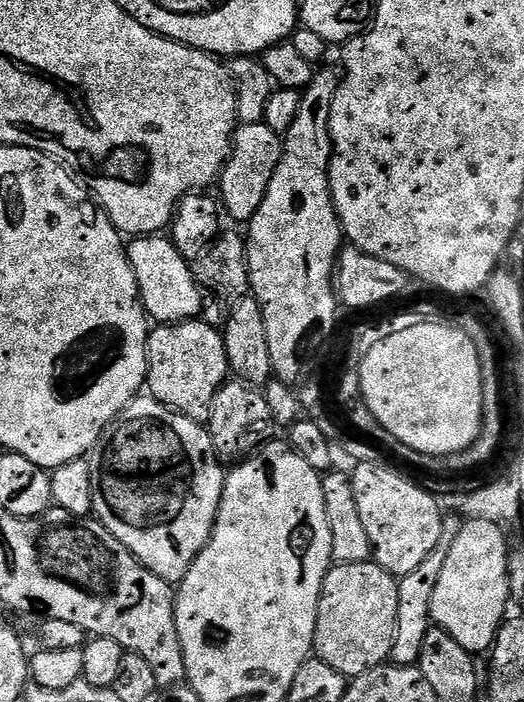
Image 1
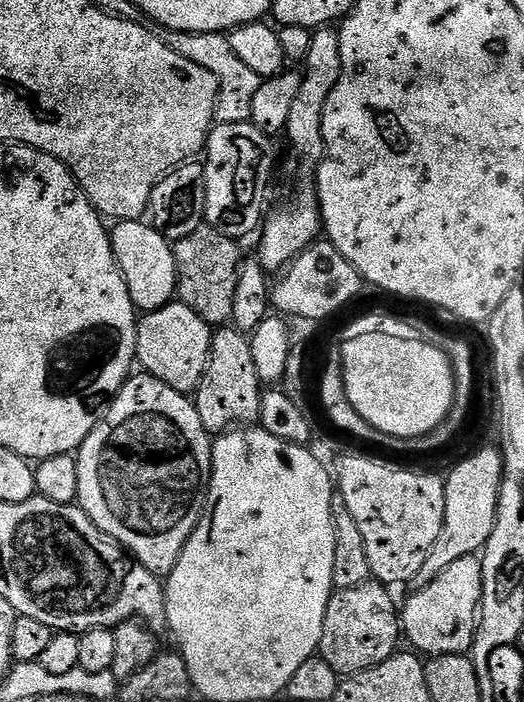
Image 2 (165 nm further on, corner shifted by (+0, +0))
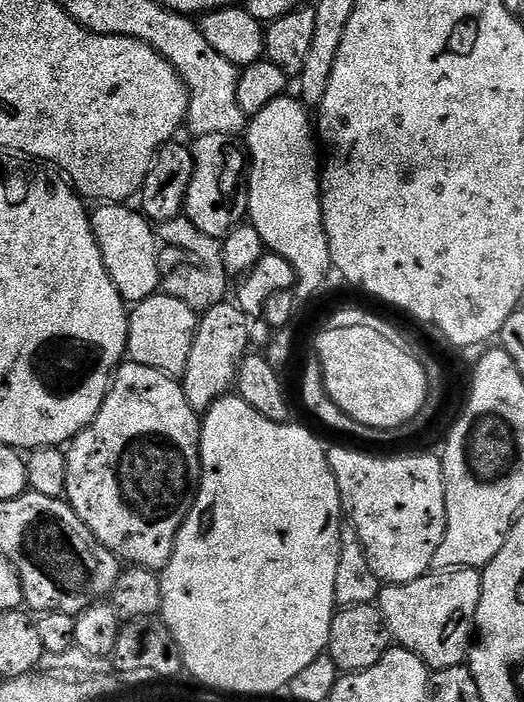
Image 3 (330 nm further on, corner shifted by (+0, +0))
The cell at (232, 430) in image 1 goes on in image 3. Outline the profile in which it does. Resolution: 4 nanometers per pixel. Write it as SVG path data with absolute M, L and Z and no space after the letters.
M235 302L207 308L199 317L194 342L190 346L190 360L186 362L182 377L182 387L186 402L190 402L190 410L203 414L211 404L235 389L240 364L250 352L249 323L250 317Z

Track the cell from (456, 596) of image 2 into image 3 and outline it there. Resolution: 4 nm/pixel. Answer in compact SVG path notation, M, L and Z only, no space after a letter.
M457 568L450 572L429 574L406 585L390 584L381 587L378 607L384 616L384 625L388 628L389 637L399 647L413 652L429 669L439 670L458 668L467 661L470 641L474 636L479 597L480 572L475 568Z

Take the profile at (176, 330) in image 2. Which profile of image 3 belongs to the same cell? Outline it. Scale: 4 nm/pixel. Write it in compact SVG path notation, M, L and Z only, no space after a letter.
M157 294L135 305L128 313L127 359L133 364L150 366L173 378L183 377L186 362L190 360L190 346L198 323L198 314L186 302Z

